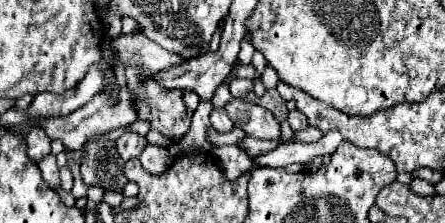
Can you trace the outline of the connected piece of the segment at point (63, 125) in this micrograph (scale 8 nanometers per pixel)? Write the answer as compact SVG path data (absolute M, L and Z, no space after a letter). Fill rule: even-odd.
M121 68L115 70L115 84L117 84L117 98L109 96L107 92L105 94L101 92L89 104L75 110L73 114L67 114L61 118L43 118L43 122L39 122L39 126L49 134L49 138L53 138L53 140L59 138L65 144L65 148L81 150L83 144L89 140L89 134L107 132L113 128L123 128L123 126L133 124L137 120L137 108L133 108L133 98L131 98L131 92L127 88L127 76Z

